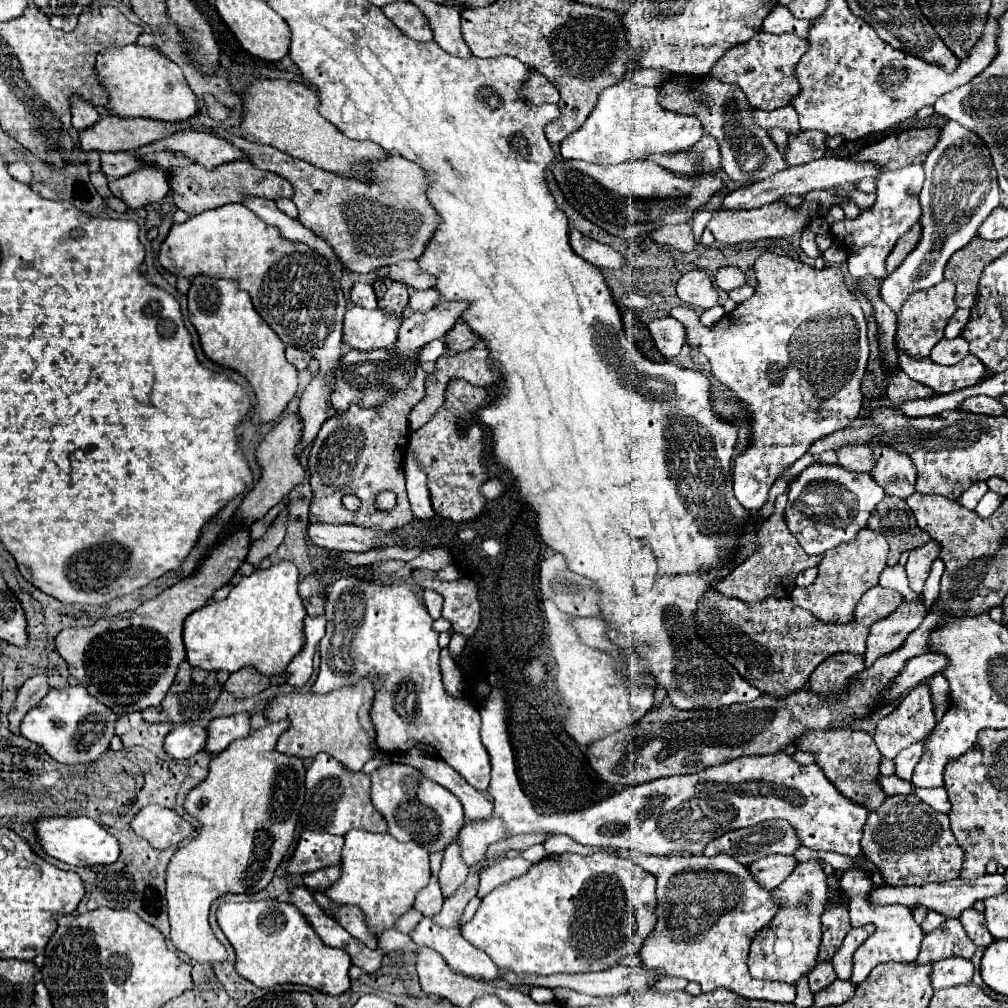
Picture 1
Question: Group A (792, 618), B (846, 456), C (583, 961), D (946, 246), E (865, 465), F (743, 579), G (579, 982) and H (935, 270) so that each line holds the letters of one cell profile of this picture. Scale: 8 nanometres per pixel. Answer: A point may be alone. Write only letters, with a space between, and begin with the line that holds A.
A
B E
C
D H
F
G

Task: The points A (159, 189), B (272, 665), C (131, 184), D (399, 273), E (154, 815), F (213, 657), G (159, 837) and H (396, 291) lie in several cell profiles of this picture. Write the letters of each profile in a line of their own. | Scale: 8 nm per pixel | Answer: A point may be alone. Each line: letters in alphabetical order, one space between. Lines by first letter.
A C
B F
D
E G
H

